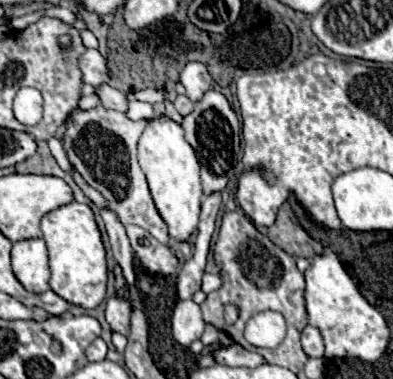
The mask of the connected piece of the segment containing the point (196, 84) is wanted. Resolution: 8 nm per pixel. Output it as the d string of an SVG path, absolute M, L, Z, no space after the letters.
M188 62L180 74L180 82L192 102L198 102L212 88L212 76L202 62Z

